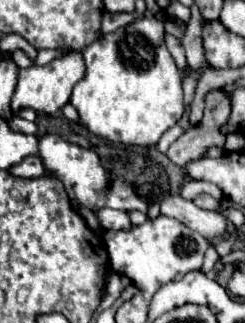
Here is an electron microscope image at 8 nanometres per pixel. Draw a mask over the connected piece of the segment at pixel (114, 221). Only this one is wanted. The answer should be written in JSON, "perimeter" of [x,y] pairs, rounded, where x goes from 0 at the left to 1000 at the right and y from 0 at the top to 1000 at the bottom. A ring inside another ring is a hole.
{"perimeter":[[[412,644],[396,656],[396,681],[420,712],[502,712],[527,706],[527,663],[502,650],[461,650],[461,644]]]}

